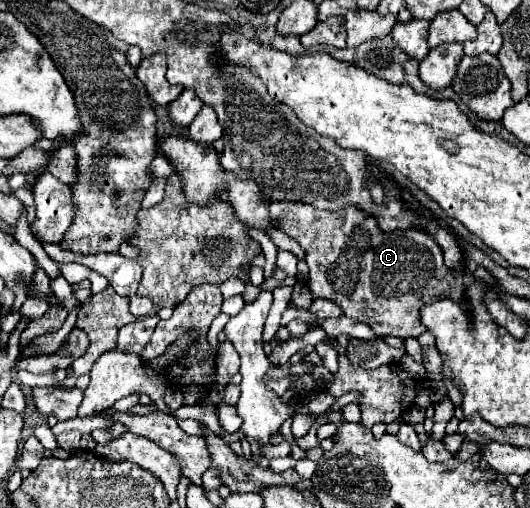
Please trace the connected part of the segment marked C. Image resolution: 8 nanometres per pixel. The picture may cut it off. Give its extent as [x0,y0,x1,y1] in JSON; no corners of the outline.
[268,200,466,338]

